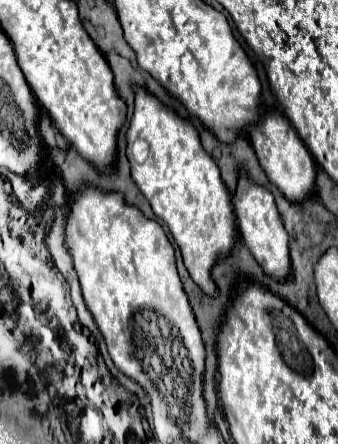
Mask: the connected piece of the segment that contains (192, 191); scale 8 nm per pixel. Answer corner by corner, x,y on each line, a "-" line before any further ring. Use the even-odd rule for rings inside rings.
135,85
133,95
135,95
135,113
127,131
127,157
131,163
131,177
141,189
141,193
145,195
145,199
149,201
153,213
169,227
171,235
175,237
179,251
183,255
183,263
189,275
193,277
193,281
207,295
215,295
217,287
211,281
211,267
215,265
217,257
221,253
229,253
235,243
235,217
231,209
231,197
225,189
225,183
221,181
219,167
213,161
213,157
209,157
201,147
197,129
191,123
183,121
173,109
165,107
145,87

